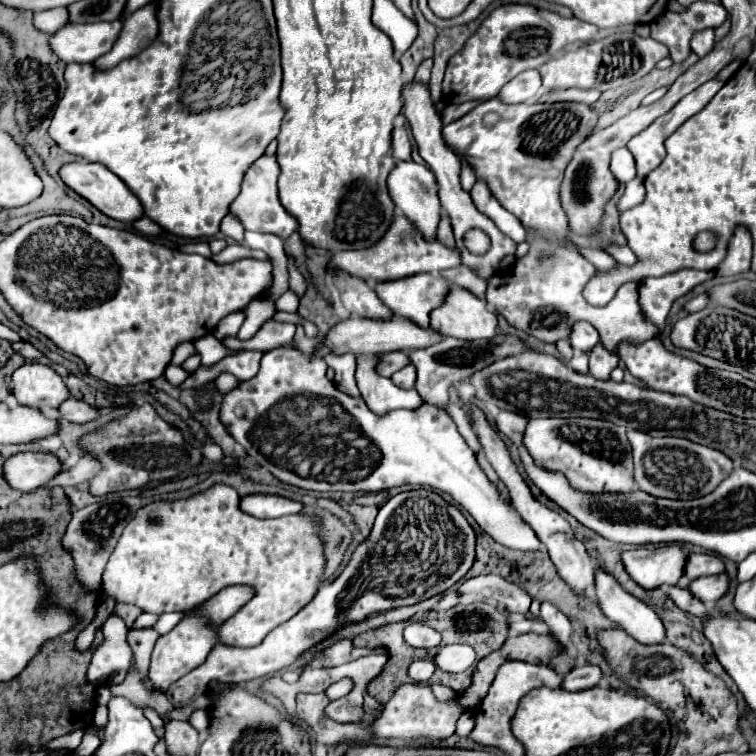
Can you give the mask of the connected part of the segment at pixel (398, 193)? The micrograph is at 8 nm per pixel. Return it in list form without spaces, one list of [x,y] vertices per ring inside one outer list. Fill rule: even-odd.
[[[396,162],[396,166],[388,174],[388,192],[396,206],[396,212],[410,218],[416,224],[416,228],[420,228],[424,238],[436,236],[442,208],[440,208],[440,200],[438,200],[436,178],[432,176],[432,172],[426,166],[420,166],[416,162]]]

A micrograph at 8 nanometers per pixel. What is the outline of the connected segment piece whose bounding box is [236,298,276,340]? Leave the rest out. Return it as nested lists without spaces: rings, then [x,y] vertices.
[[[264,298],[264,300],[254,300],[254,306],[248,306],[248,310],[244,312],[246,312],[246,322],[240,328],[240,334],[236,336],[238,340],[252,338],[260,330],[260,326],[276,312],[276,308],[272,300]]]

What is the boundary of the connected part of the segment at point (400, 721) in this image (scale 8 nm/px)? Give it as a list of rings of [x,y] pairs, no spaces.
[[[420,682],[402,684],[402,688],[398,688],[398,694],[394,694],[386,704],[384,714],[374,722],[372,726],[374,738],[402,738],[402,740],[414,740],[418,736],[438,738],[438,740],[448,738],[454,732],[456,720],[464,712],[462,706],[458,704],[458,696],[454,694],[451,688],[439,684],[433,685],[432,688],[430,684],[420,684]]]

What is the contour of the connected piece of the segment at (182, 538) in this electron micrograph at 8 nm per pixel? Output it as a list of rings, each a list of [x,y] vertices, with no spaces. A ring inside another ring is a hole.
[[[214,484],[208,490],[194,494],[186,500],[160,500],[142,506],[136,516],[126,524],[102,576],[102,590],[116,596],[118,602],[128,602],[144,612],[164,614],[182,612],[186,614],[180,623],[169,633],[156,641],[150,660],[148,676],[154,686],[166,692],[176,680],[186,676],[190,670],[200,666],[216,644],[250,648],[258,646],[270,630],[290,620],[300,612],[318,592],[322,574],[326,568],[324,542],[318,534],[320,516],[290,514],[276,520],[258,520],[244,514],[238,508],[236,490],[228,484]],[[244,584],[254,588],[254,596],[246,602],[232,618],[224,620],[220,626],[206,626],[204,616],[198,616],[198,606],[216,596],[222,588]]]

